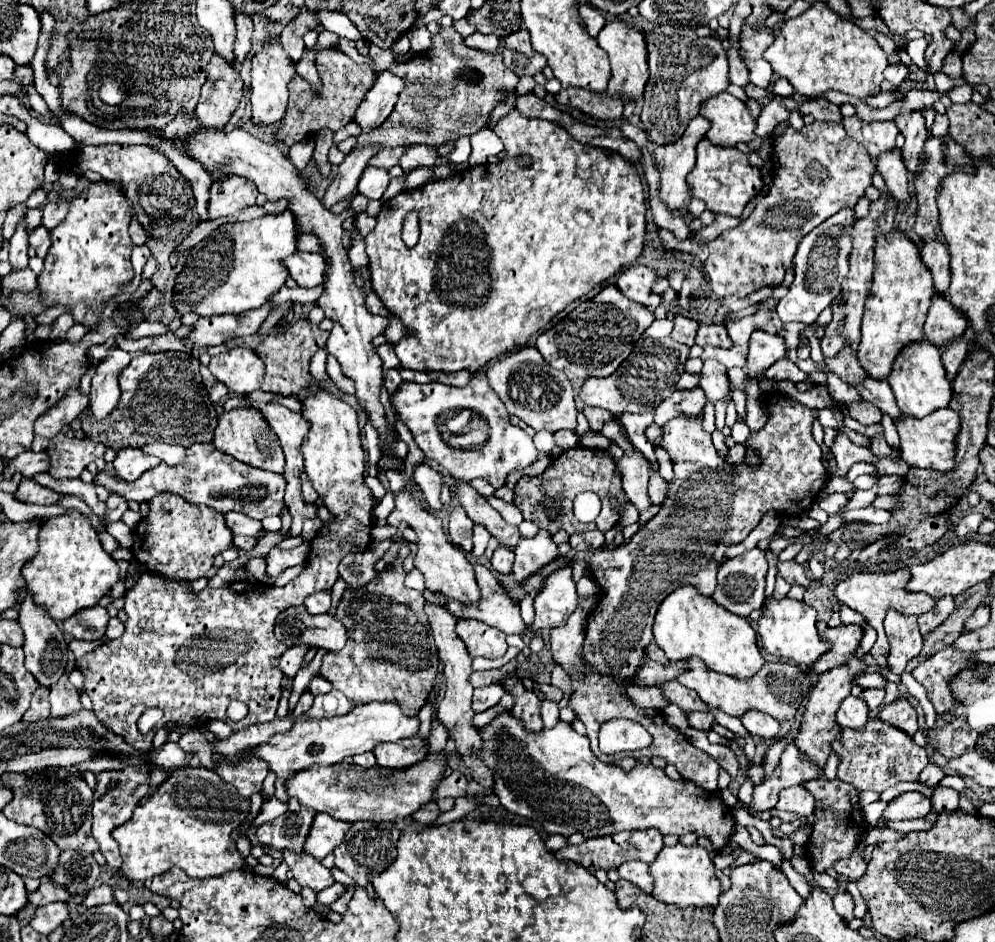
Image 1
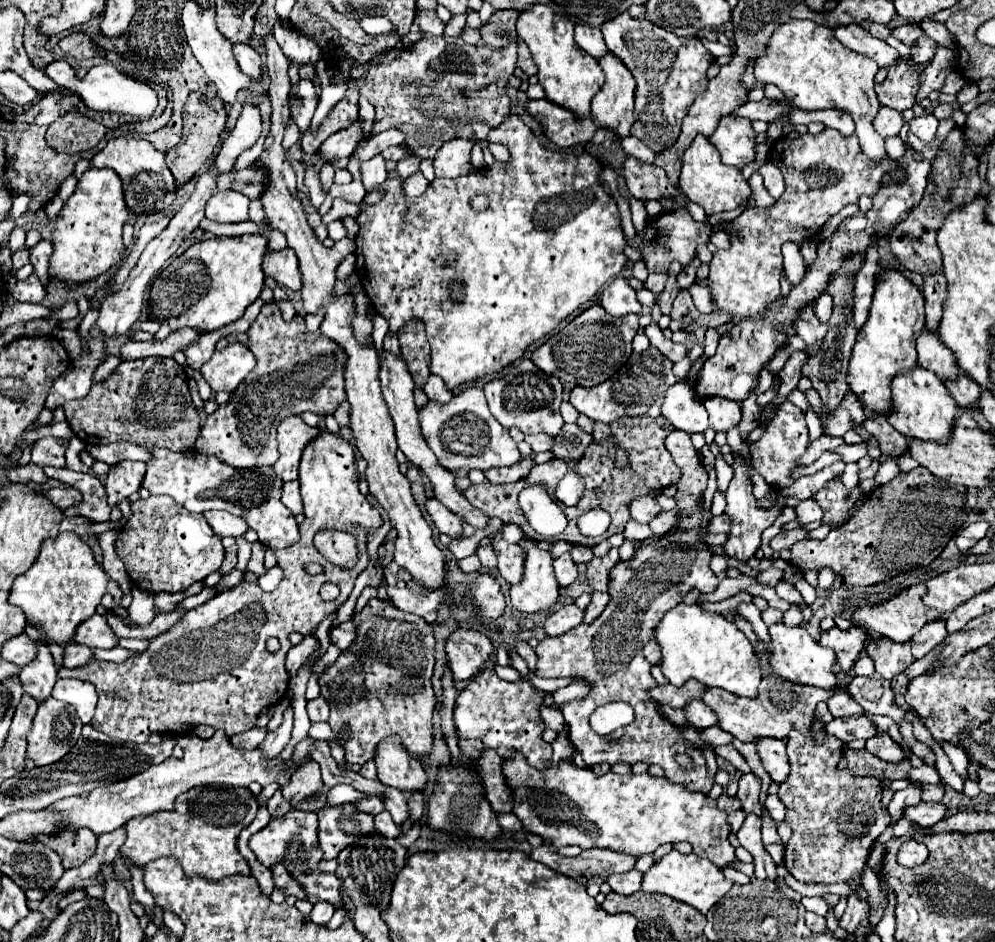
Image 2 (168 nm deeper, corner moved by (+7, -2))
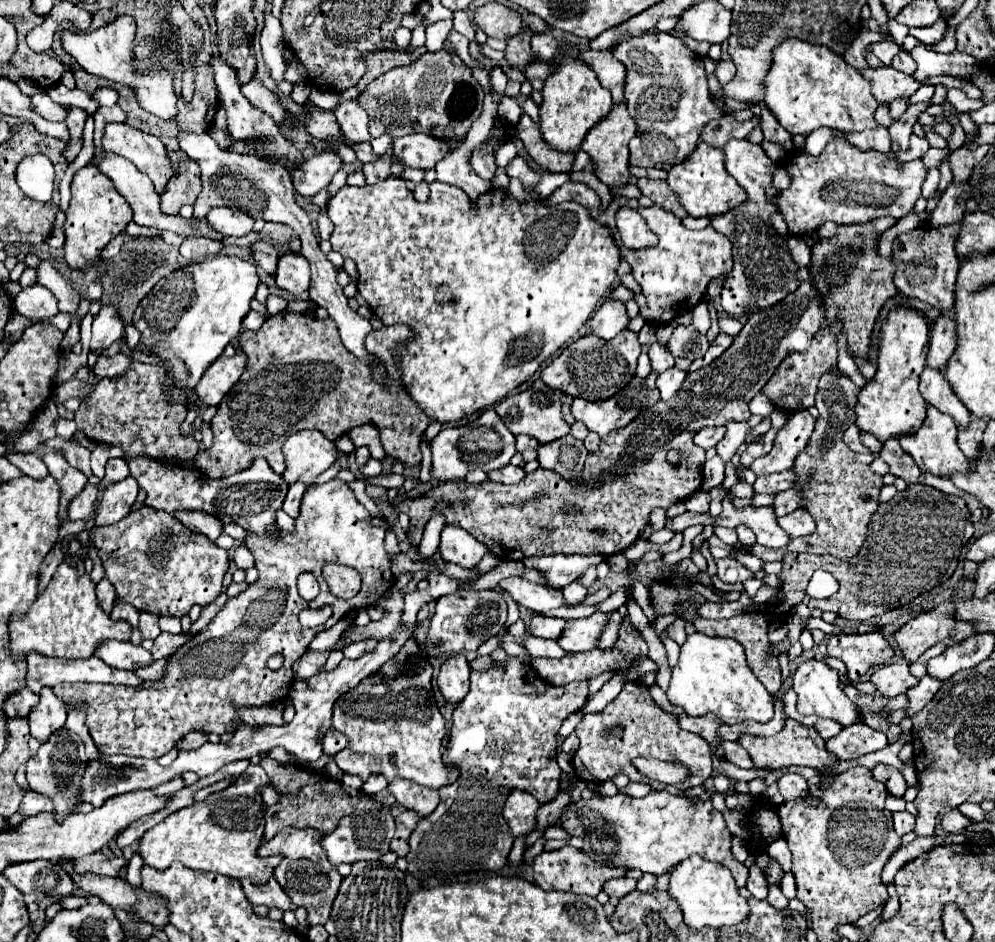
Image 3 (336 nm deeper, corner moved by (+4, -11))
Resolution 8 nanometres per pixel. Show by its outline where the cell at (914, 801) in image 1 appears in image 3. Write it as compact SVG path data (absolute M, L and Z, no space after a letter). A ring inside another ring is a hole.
M952 810L952 812L944 814L942 820L940 820L940 826L942 826L942 830L944 830L946 834L958 834L958 832L962 832L964 828L968 828L970 824L972 824L972 820L966 818L964 814L960 814L958 810Z

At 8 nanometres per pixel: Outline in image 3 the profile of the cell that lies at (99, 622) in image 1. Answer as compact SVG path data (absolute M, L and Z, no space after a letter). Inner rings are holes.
M120 640L100 642L94 656L104 660L112 668L124 668L124 670L136 670L152 664L152 656L148 650L144 650L142 646L134 646L132 642L120 642Z

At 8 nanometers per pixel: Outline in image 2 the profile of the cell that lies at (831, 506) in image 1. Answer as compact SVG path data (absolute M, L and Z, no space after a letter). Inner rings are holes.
M805 499L805 501L799 501L797 507L795 507L795 515L797 515L797 521L801 525L809 525L813 521L819 521L823 517L823 511L821 507L817 505L815 499Z

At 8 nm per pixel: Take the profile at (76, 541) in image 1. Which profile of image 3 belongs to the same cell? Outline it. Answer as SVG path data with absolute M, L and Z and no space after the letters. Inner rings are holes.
M66 562L56 568L50 584L42 594L38 594L26 614L10 616L8 628L10 648L16 656L26 656L30 650L36 650L40 654L58 658L88 658L102 640L130 638L130 624L126 620L112 620L112 616L100 606L96 584L92 582L90 574L80 574L76 566Z

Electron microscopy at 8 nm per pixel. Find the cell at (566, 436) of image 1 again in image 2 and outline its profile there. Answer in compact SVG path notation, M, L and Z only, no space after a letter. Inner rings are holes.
M539 433L539 435L529 435L527 437L527 443L531 445L533 453L543 453L543 451L549 451L551 445L553 445L553 439L545 433Z

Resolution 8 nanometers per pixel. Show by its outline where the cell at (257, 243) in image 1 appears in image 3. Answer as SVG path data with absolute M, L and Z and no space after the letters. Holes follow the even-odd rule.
M216 254L206 262L188 264L164 276L142 298L132 324L142 332L140 342L154 346L154 354L168 362L170 382L190 396L194 394L194 386L204 370L240 336L242 320L250 312L258 282L260 278L252 260Z

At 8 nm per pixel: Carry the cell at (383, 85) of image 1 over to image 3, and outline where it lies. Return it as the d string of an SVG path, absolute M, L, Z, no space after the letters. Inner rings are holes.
M338 152L314 154L292 172L294 188L302 196L314 196L330 184L332 176L340 168L342 168L342 158L338 156Z

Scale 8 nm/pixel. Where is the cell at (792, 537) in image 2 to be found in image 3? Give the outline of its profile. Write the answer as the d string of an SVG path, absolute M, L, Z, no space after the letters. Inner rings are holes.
M836 370L826 372L820 378L816 392L816 408L820 410L820 416L816 420L816 428L812 432L808 448L800 452L794 464L794 470L798 474L798 486L802 488L804 498L810 500L806 510L816 518L818 524L816 532L798 540L790 540L786 548L773 549L756 543L751 547L752 555L764 562L782 561L790 552L832 554L836 558L848 560L856 554L856 550L860 550L860 544L866 536L868 520L878 508L878 492L884 482L880 474L866 468L864 460L872 456L858 456L842 442L842 432L856 420L856 392L858 386Z

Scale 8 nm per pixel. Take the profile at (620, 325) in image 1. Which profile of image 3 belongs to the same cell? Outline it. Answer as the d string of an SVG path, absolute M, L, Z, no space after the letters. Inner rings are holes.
M632 330L620 332L620 336L612 340L602 340L596 334L586 334L578 338L572 346L568 346L558 358L554 358L546 368L542 368L540 378L546 386L562 390L570 396L578 396L584 400L606 400L620 392L636 372L636 360L642 352L638 342L638 334Z

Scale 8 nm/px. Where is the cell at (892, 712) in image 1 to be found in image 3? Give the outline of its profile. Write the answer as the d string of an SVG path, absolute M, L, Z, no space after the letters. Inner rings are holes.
M878 764L878 766L874 766L872 776L874 776L876 780L884 782L886 788L888 788L888 792L894 794L894 796L904 796L906 788L908 788L902 772L896 770L896 768L892 768L892 766L888 766L888 764Z

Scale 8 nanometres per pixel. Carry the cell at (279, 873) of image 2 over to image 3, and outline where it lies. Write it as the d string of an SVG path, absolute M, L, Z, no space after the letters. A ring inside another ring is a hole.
M270 878L266 884L250 884L250 880L240 880L244 894L252 904L266 904L268 908L280 908L280 910L296 910L292 900L284 894L276 878Z

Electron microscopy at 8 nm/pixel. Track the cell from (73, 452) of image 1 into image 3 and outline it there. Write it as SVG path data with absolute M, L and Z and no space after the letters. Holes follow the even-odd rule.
M110 458L106 464L106 476L104 482L120 482L130 476L130 468L124 458Z

